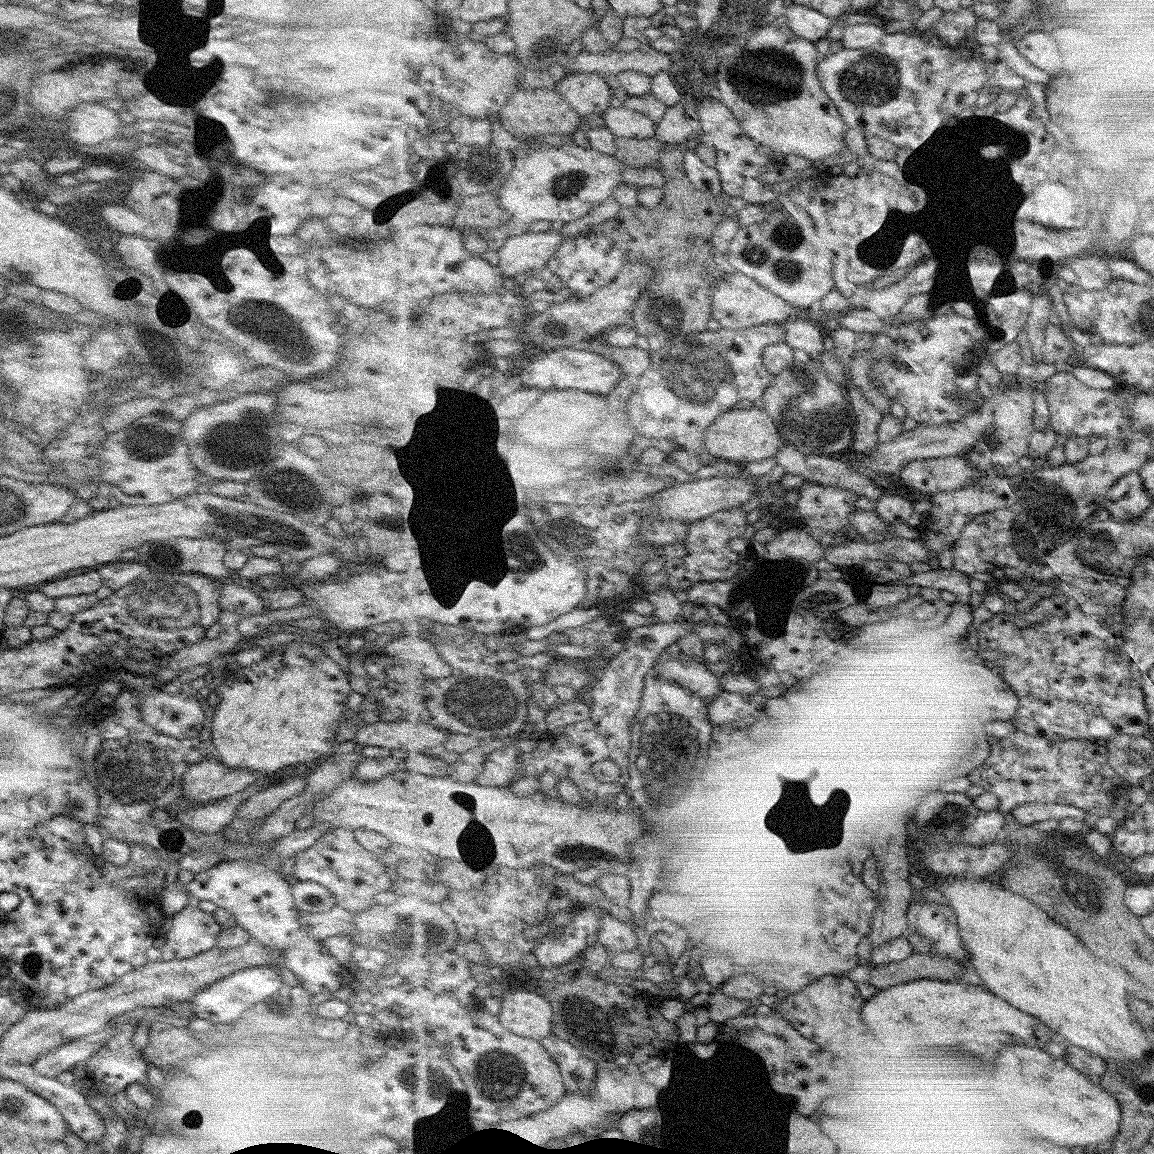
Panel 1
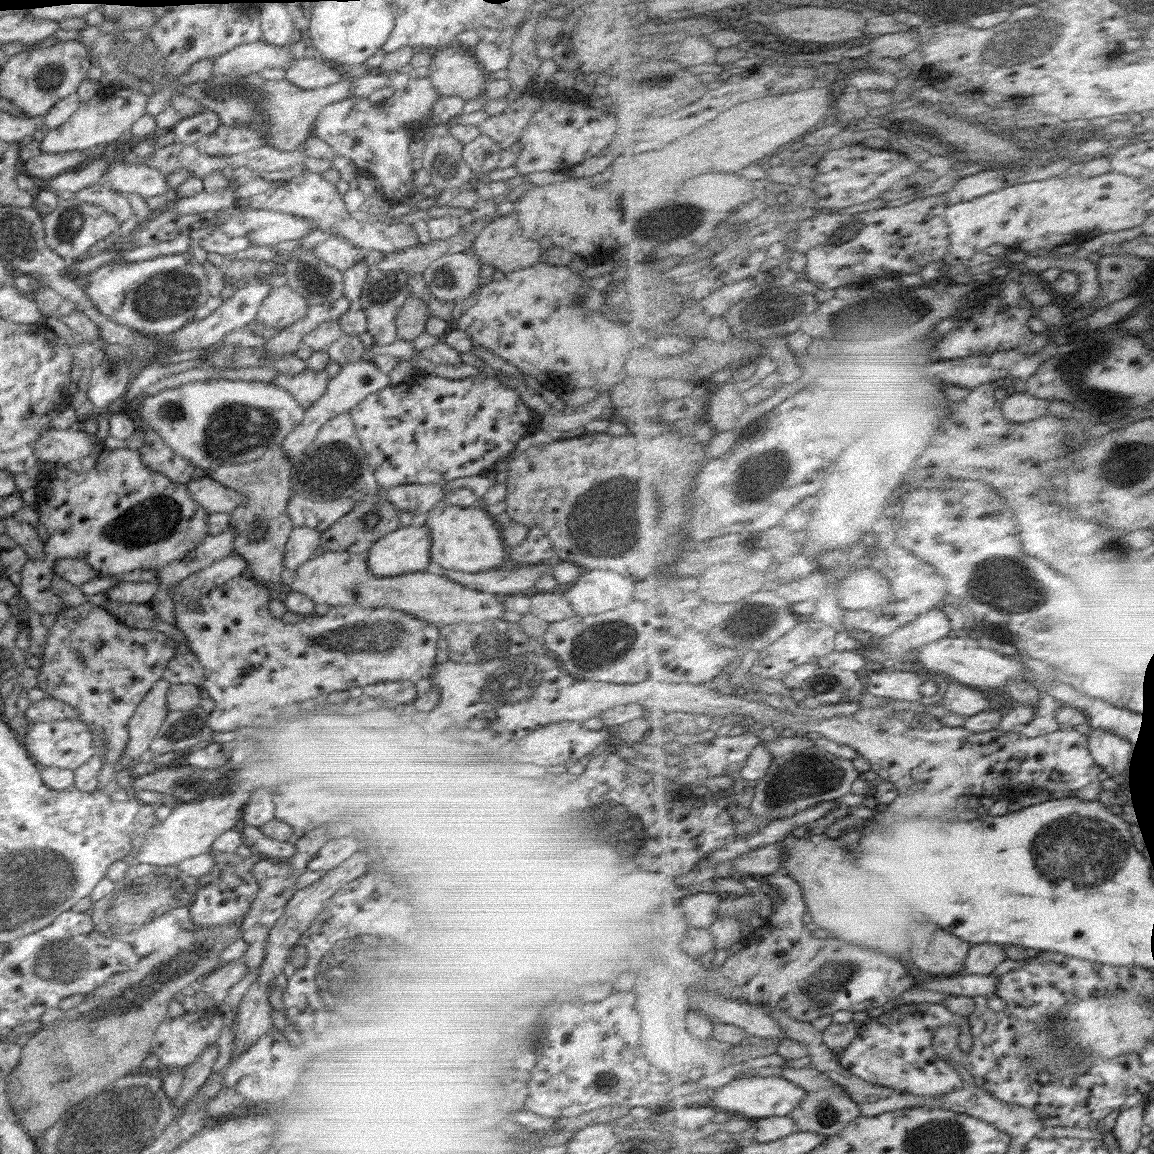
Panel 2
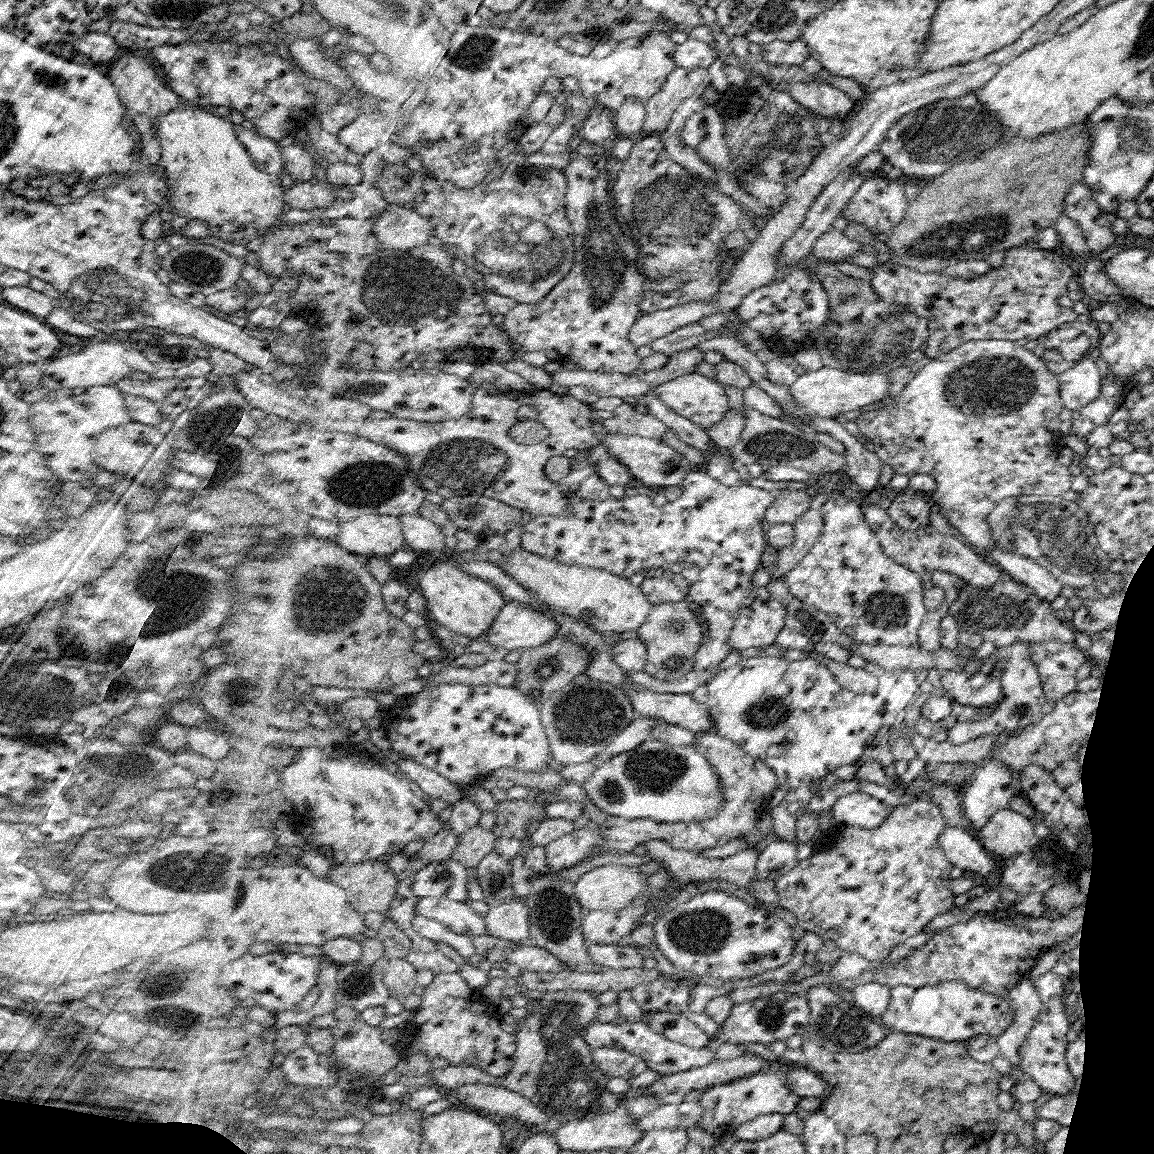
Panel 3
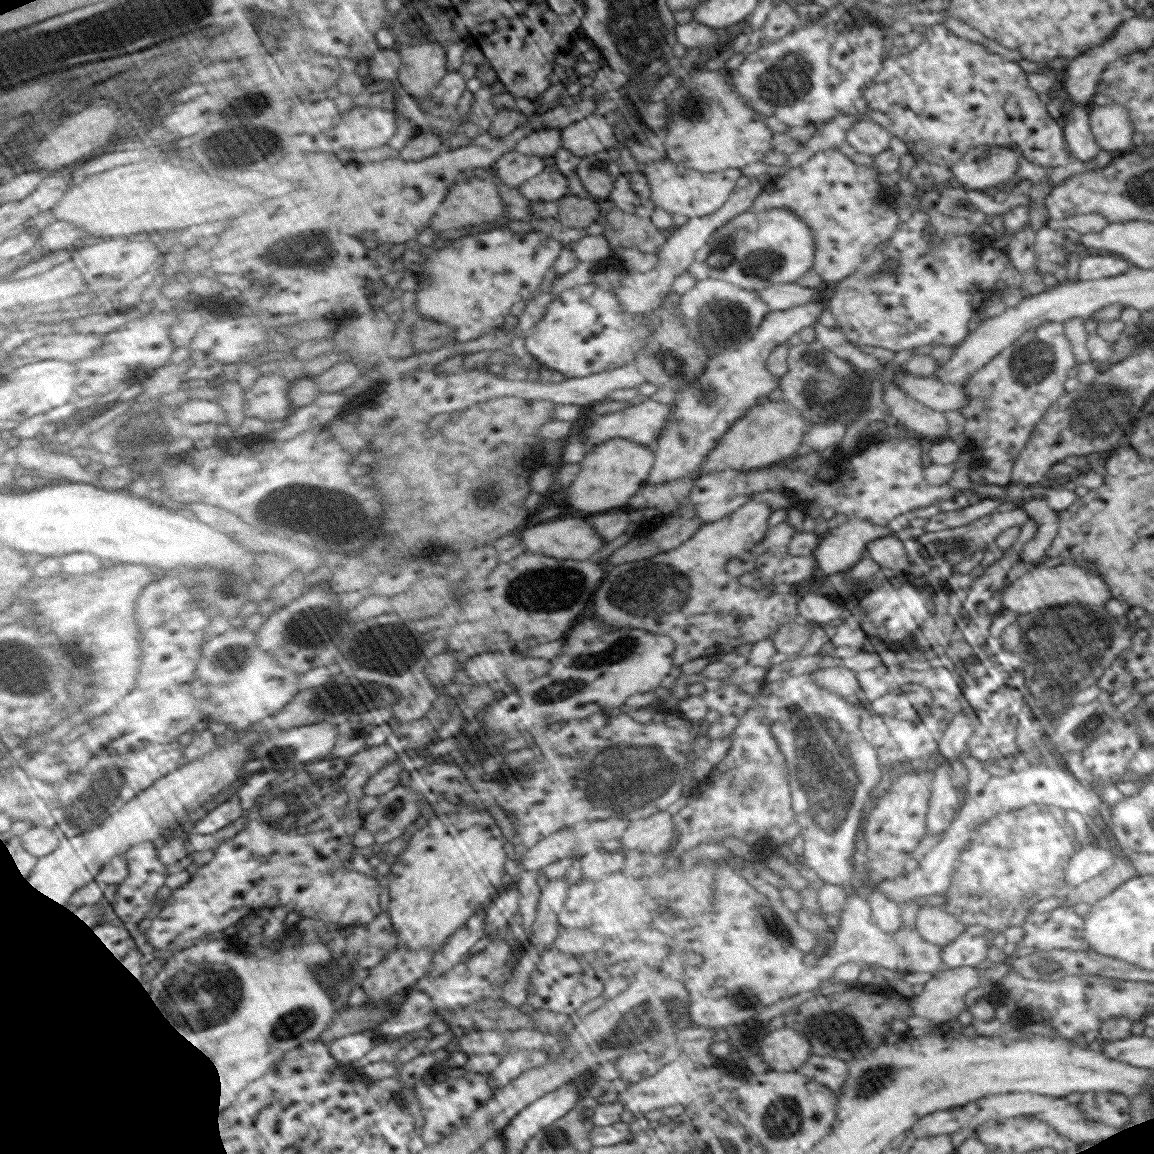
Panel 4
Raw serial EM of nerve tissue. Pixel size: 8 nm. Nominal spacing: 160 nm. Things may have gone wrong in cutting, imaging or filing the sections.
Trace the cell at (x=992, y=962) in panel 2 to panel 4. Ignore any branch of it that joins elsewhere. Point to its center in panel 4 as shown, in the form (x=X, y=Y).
(x=346, y=1049)

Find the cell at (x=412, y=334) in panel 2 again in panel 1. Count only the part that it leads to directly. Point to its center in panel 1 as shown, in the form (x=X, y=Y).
(x=636, y=152)

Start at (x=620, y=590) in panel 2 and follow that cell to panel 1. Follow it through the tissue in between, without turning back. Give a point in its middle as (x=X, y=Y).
(x=531, y=468)

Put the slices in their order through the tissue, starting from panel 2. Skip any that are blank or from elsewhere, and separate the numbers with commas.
2, 3, 4, 1

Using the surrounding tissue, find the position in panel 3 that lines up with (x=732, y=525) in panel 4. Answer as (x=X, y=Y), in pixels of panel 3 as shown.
(x=563, y=514)

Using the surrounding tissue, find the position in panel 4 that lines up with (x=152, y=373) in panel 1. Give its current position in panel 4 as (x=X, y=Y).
(x=207, y=592)

